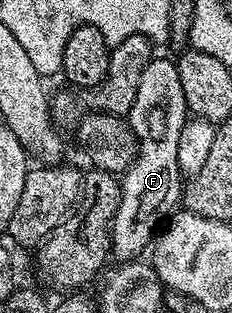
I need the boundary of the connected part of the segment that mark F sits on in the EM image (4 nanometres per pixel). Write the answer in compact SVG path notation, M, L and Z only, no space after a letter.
M161 56L151 58L144 72L140 72L136 100L128 115L130 127L134 129L138 141L138 155L120 178L118 207L114 222L110 225L110 244L115 259L137 259L141 255L138 253L154 242L160 227L181 203L184 175L176 160L176 147L180 140L180 128L184 128L187 117L184 88L180 88L177 65Z

